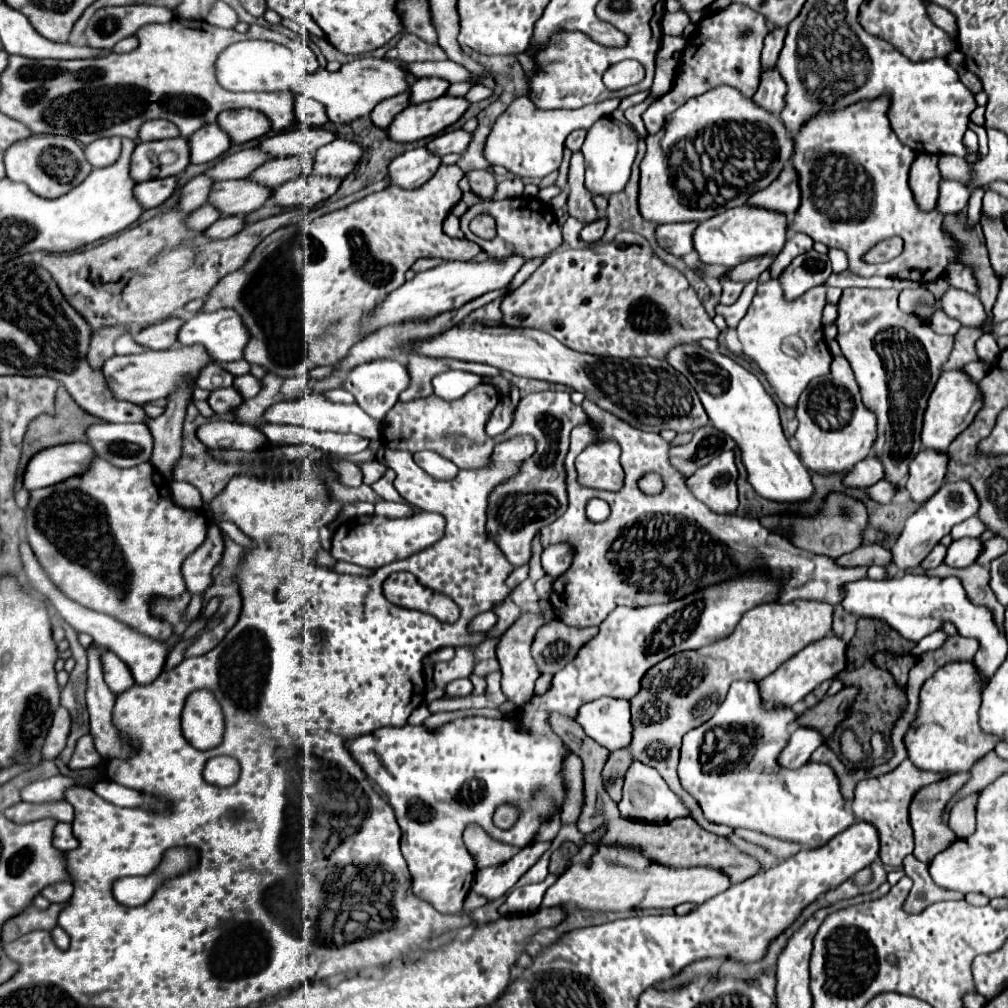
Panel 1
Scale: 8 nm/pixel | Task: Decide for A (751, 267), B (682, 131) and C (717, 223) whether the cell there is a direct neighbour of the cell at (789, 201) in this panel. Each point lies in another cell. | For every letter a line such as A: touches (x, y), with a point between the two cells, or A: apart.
A: apart
B: touches (770, 184)
C: touches (769, 209)

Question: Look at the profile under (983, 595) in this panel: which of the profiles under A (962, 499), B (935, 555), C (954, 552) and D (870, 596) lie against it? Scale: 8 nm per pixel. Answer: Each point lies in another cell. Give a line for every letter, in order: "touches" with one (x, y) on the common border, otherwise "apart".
A: touches (912, 566)
B: touches (931, 568)
C: touches (957, 567)
D: touches (964, 591)

